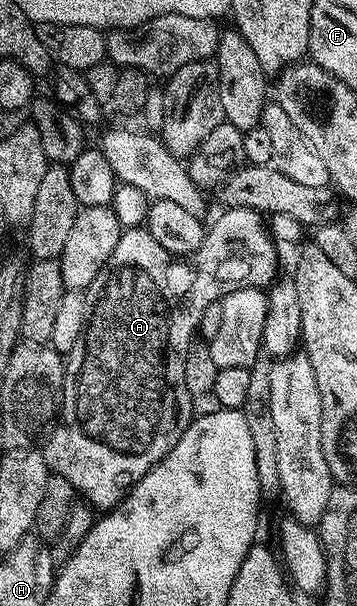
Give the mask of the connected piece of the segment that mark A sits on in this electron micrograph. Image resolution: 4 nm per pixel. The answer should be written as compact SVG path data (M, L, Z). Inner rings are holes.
M246 207L228 208L223 213L216 226L224 230L224 238L212 232L204 236L204 246L208 248L224 242L221 262L216 258L197 257L197 262L191 266L188 263L191 261L166 252L146 228L125 229L102 272L98 272L88 289L83 291L86 313L82 349L67 355L64 364L64 392L58 421L50 430L51 457L60 458L59 474L70 480L73 491L79 497L81 494L84 497L81 499L97 511L107 512L113 506L119 506L138 480L142 480L142 476L178 444L182 432L186 432L192 423L192 395L187 392L183 366L185 353L192 349L200 329L202 312L212 302L221 301L225 294L247 286L268 288L278 277L278 246L269 227L260 223L261 215Z

